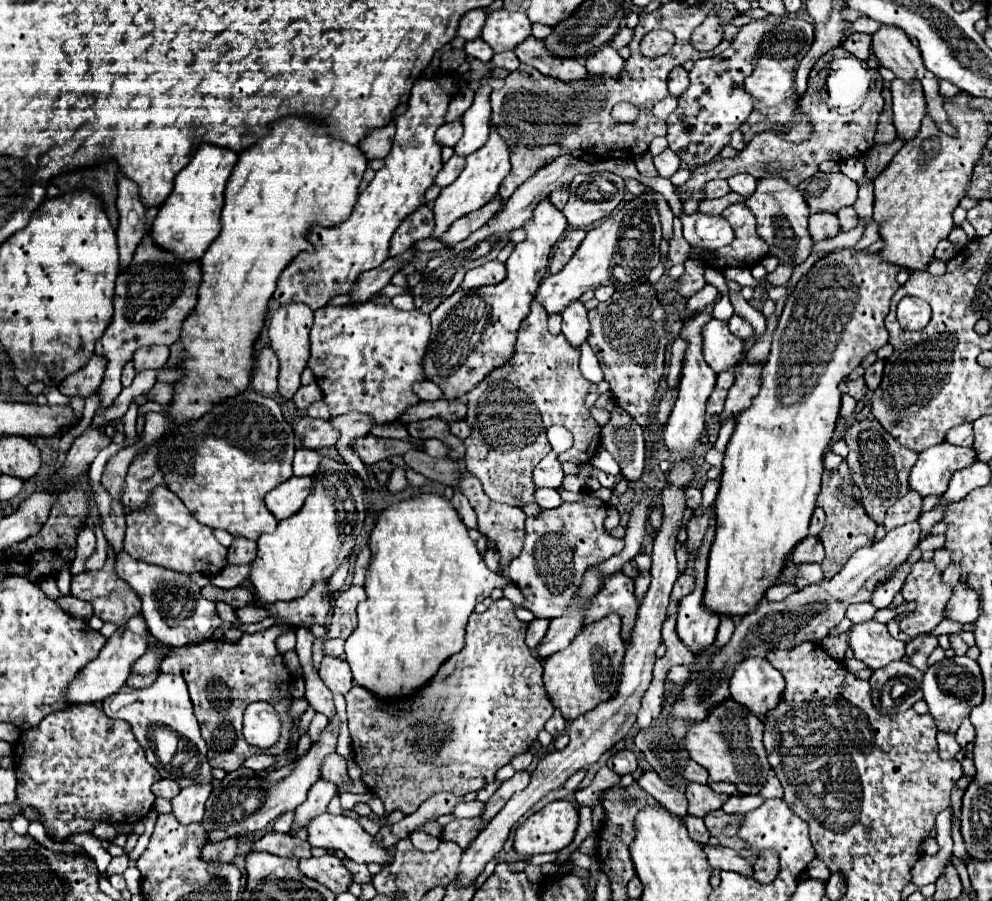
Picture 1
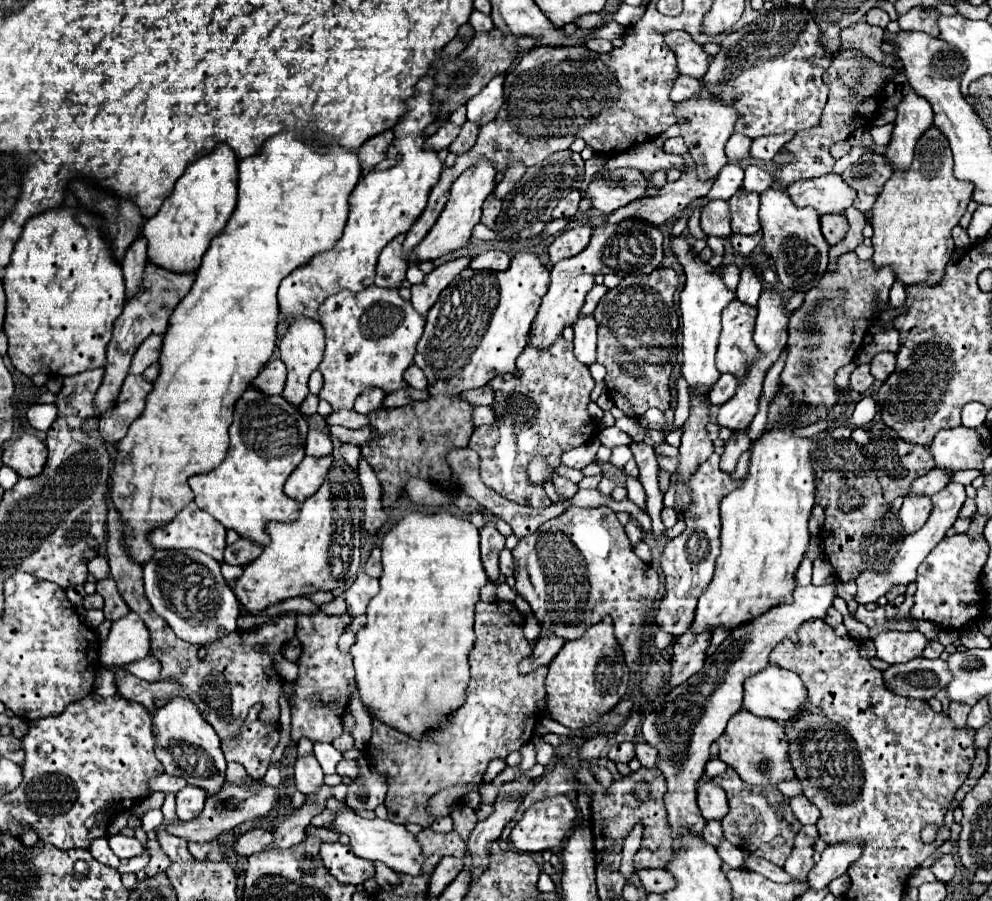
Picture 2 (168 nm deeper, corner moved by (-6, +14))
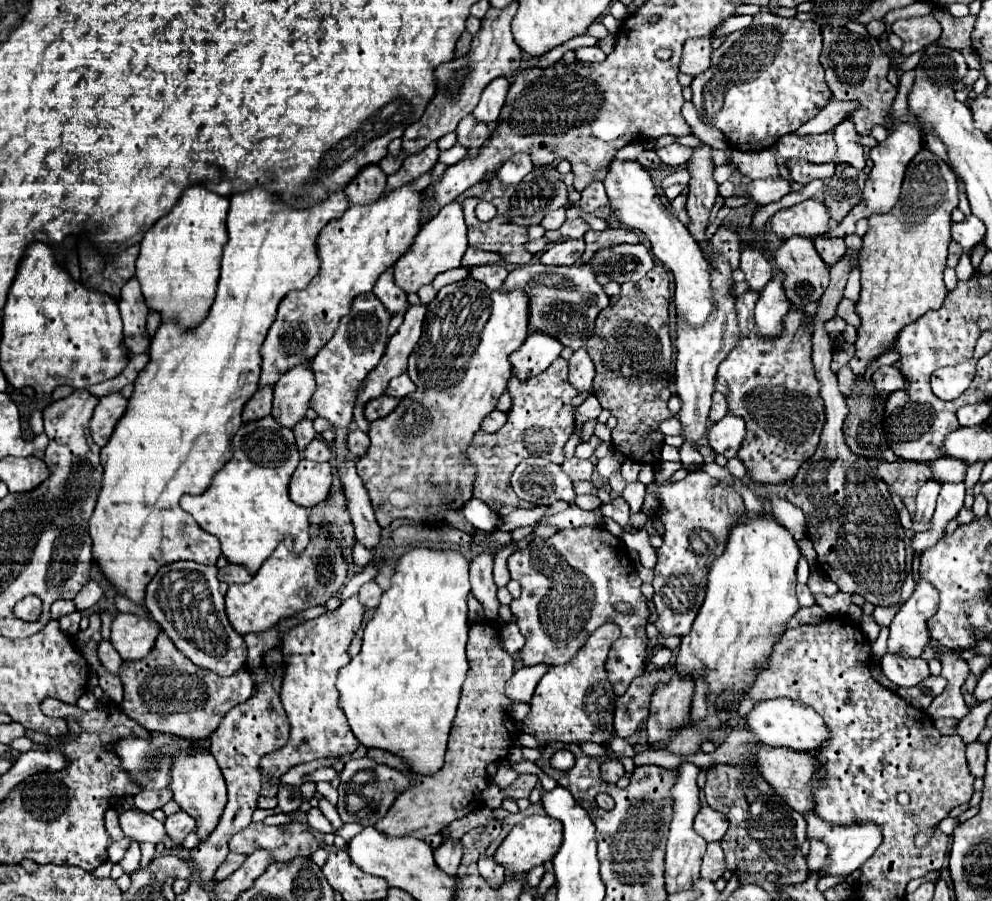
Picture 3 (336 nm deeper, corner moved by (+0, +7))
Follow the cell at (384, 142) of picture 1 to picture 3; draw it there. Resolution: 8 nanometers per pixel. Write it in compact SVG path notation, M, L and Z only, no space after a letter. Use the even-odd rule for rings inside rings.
M369 165L369 167L365 167L365 169L345 187L345 195L347 195L347 199L349 199L349 207L351 207L351 205L373 203L373 199L379 199L381 193L385 191L385 183L387 183L387 175L379 169L379 165Z

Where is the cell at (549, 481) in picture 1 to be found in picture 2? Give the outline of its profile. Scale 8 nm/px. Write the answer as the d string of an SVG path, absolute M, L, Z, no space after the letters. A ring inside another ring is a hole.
M593 438L591 442L579 446L579 448L573 448L573 450L567 450L563 456L561 456L561 464L565 466L571 466L571 468L577 468L581 470L583 466L591 464L595 460L595 454L597 454L597 448L599 448L599 440Z

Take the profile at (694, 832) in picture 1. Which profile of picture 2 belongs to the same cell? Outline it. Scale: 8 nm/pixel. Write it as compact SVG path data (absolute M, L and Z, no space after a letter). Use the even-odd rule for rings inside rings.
M709 820L709 822L705 824L705 828L703 828L703 838L705 838L711 846L717 846L717 844L719 844L721 834L723 834L723 832L721 832L721 822L719 822L719 820L717 820L717 822L715 822L715 820L713 820L713 822Z

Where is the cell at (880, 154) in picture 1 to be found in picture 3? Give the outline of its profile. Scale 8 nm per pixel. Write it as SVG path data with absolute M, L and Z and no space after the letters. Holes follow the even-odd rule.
M845 167L841 173L835 173L823 189L823 203L829 207L829 215L835 221L841 221L859 201L861 191L867 181L867 175L855 167Z

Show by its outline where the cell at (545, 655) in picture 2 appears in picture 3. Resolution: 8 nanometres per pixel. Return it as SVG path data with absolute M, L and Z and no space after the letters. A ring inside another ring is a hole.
M535 665L535 667L521 667L513 673L505 687L505 695L513 699L515 703L529 703L531 695L539 683L539 679L547 673L547 665Z

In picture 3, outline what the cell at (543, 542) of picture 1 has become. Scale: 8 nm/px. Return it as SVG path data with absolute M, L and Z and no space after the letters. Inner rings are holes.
M603 527L563 529L549 539L535 539L523 551L515 551L507 559L507 569L511 579L517 579L523 587L521 597L511 601L517 627L525 637L525 645L519 651L523 665L531 667L545 663L553 667L567 663L599 625L611 621L621 627L621 635L605 661L607 679L611 681L615 695L623 695L629 683L645 673L645 625L651 613L647 609L647 599L641 593L637 569L619 537L613 537ZM619 601L631 603L635 613L617 613L613 605Z

